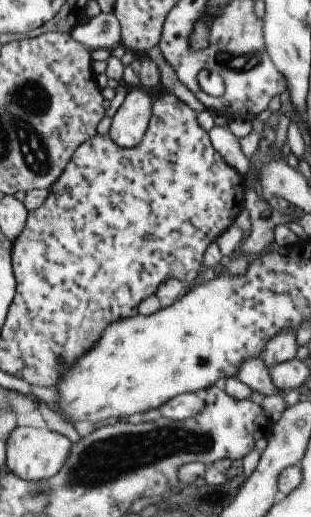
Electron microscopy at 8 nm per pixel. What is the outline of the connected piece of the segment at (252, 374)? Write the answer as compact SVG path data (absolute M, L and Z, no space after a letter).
M261 355L252 356L242 360L237 367L237 379L243 383L249 390L259 391L263 396L279 394L268 377L268 369L262 361Z

